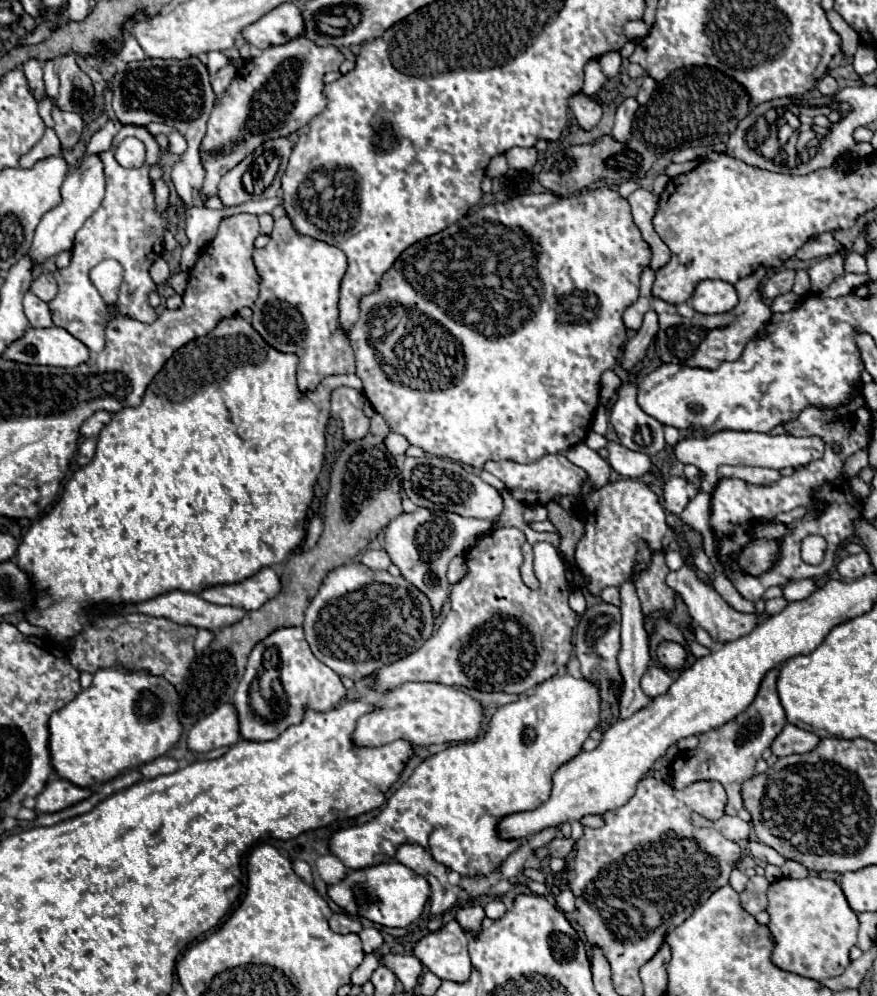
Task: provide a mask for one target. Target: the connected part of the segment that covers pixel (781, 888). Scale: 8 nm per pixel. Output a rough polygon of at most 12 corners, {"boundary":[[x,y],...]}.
{"boundary":[[819,876],[769,886],[771,960],[825,980],[845,972],[859,920]]}

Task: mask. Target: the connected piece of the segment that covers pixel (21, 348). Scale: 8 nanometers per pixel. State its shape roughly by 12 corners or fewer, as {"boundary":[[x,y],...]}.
{"boundary":[[29,328],[1,358],[79,366],[87,346],[65,328]]}

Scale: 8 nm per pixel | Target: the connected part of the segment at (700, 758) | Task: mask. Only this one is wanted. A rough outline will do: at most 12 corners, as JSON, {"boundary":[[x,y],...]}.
{"boundary":[[777,670],[745,712],[699,736],[671,766],[673,788],[725,786],[735,816],[741,784],[785,728]]}

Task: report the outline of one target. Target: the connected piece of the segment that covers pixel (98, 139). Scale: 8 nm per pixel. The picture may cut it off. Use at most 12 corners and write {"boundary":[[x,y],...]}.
{"boundary":[[109,120],[95,132],[83,156],[111,148],[113,136],[121,130],[119,120]]}

